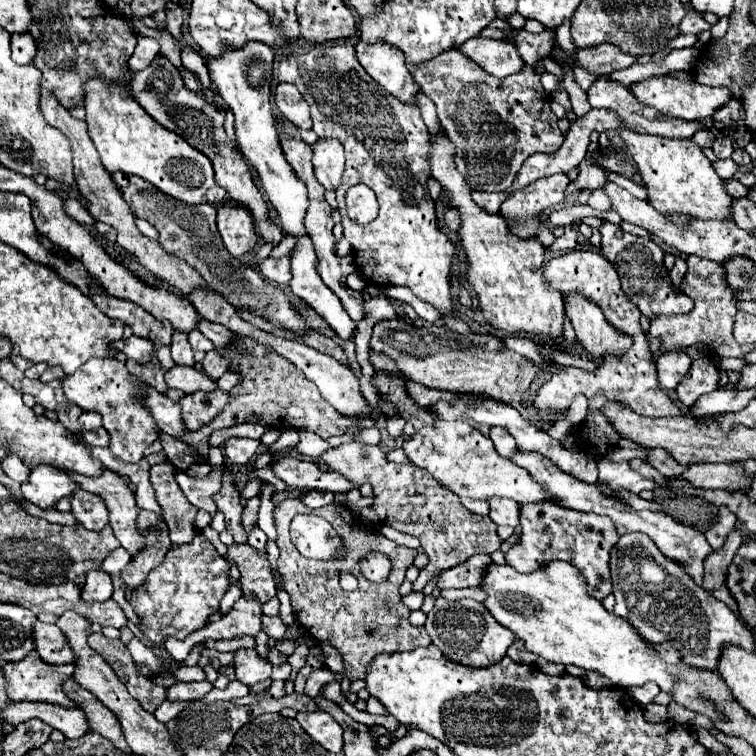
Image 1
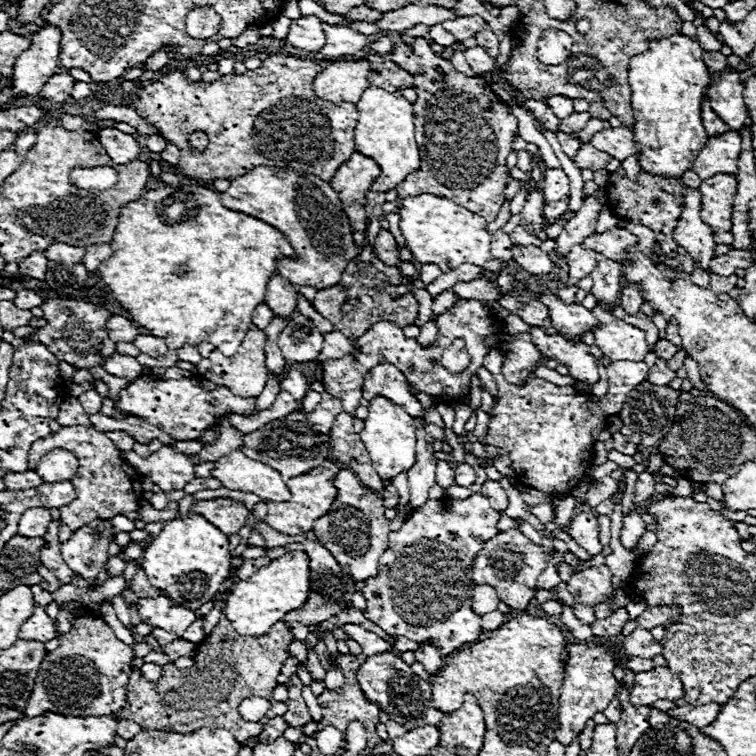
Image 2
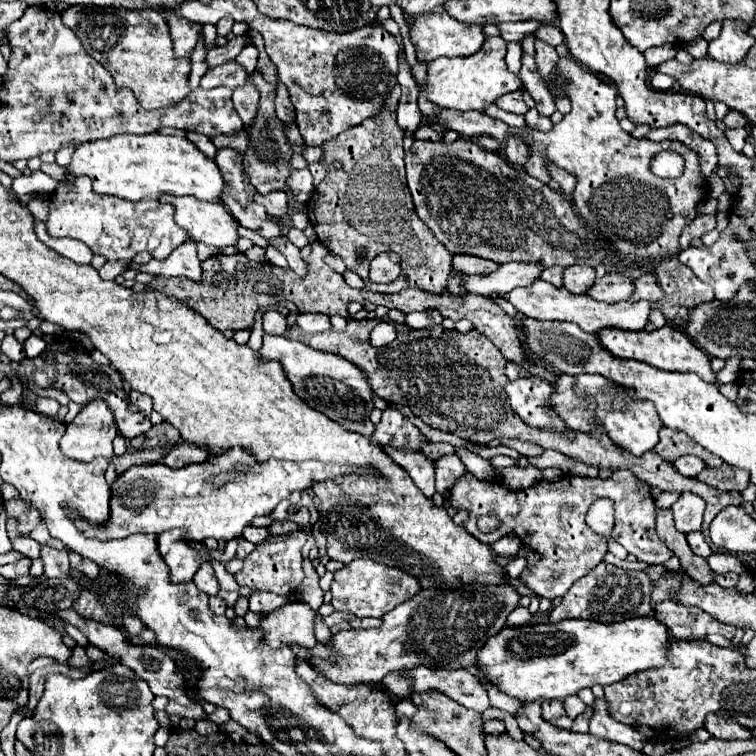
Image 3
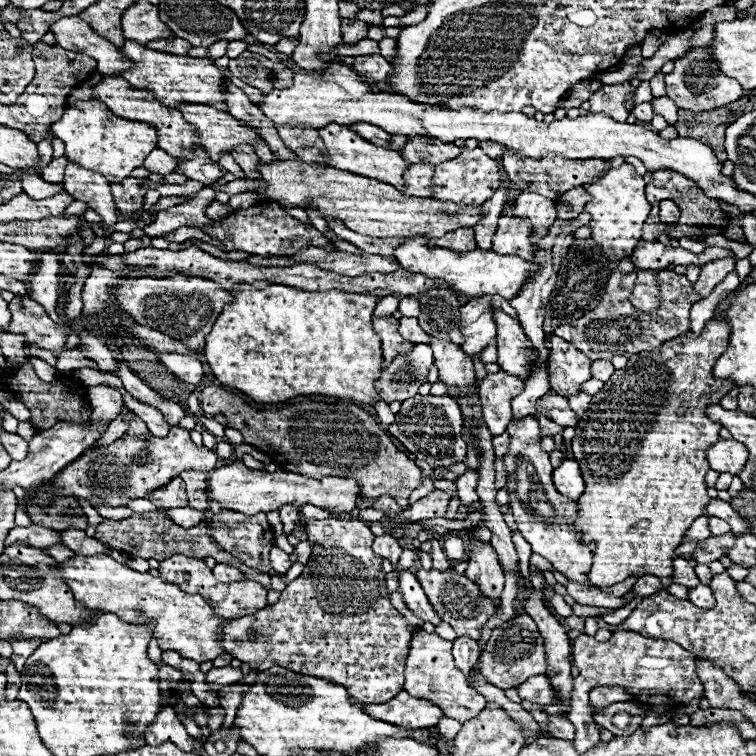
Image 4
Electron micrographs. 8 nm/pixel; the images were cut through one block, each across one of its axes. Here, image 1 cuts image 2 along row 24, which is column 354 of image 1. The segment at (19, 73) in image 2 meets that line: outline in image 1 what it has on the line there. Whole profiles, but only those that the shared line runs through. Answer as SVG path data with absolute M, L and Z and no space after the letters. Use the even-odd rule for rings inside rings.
M358 42L354 46L356 58L362 68L392 96L404 100L408 104L416 104L416 92L420 86L412 80L404 54L386 42Z

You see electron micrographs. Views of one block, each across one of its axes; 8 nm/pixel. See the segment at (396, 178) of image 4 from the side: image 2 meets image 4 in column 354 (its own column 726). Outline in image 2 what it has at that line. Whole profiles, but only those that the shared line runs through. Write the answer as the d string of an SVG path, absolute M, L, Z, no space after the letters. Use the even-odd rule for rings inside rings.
M724 132L720 136L708 138L708 144L702 148L700 156L696 158L696 164L692 164L692 170L706 180L714 174L736 174L738 172L738 156L742 152L740 146L740 134L738 132Z

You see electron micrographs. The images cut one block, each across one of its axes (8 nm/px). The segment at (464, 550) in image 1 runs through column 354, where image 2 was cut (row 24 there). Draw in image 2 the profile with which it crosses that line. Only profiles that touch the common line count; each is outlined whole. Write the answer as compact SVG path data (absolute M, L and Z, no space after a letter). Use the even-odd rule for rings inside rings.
M460 16L460 18L456 18L456 20L444 22L442 26L444 26L452 36L456 36L456 38L462 42L462 40L466 40L466 38L476 36L484 24L486 24L486 22L484 22L482 16Z

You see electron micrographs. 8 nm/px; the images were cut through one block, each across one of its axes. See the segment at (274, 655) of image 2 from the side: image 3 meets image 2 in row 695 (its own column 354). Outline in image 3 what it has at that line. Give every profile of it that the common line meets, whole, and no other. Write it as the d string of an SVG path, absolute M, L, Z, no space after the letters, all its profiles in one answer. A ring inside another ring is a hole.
M384 108L384 112L378 112L374 118L364 120L364 124L350 128L346 132L342 132L340 136L336 136L334 140L330 140L328 144L322 146L322 150L326 152L326 156L322 158L322 164L328 166L328 176L314 188L308 206L306 206L306 214L310 224L314 226L318 240L336 256L340 256L348 270L356 272L358 276L364 278L366 288L374 290L374 292L400 292L404 288L420 288L432 294L442 294L444 288L444 280L448 278L450 272L450 262L452 262L452 254L444 248L442 242L438 242L438 238L432 234L432 230L418 218L414 204L412 204L412 196L408 192L406 186L406 172L404 172L404 148L402 148L402 138L404 138L404 130L396 124L396 114L388 112ZM326 160L340 160L342 168L336 170L330 166L330 162ZM366 250L366 256L360 260L358 252ZM392 250L396 254L400 254L402 258L402 276L396 278L390 284L372 284L368 280L368 264L370 260L378 254L378 252L386 252Z

